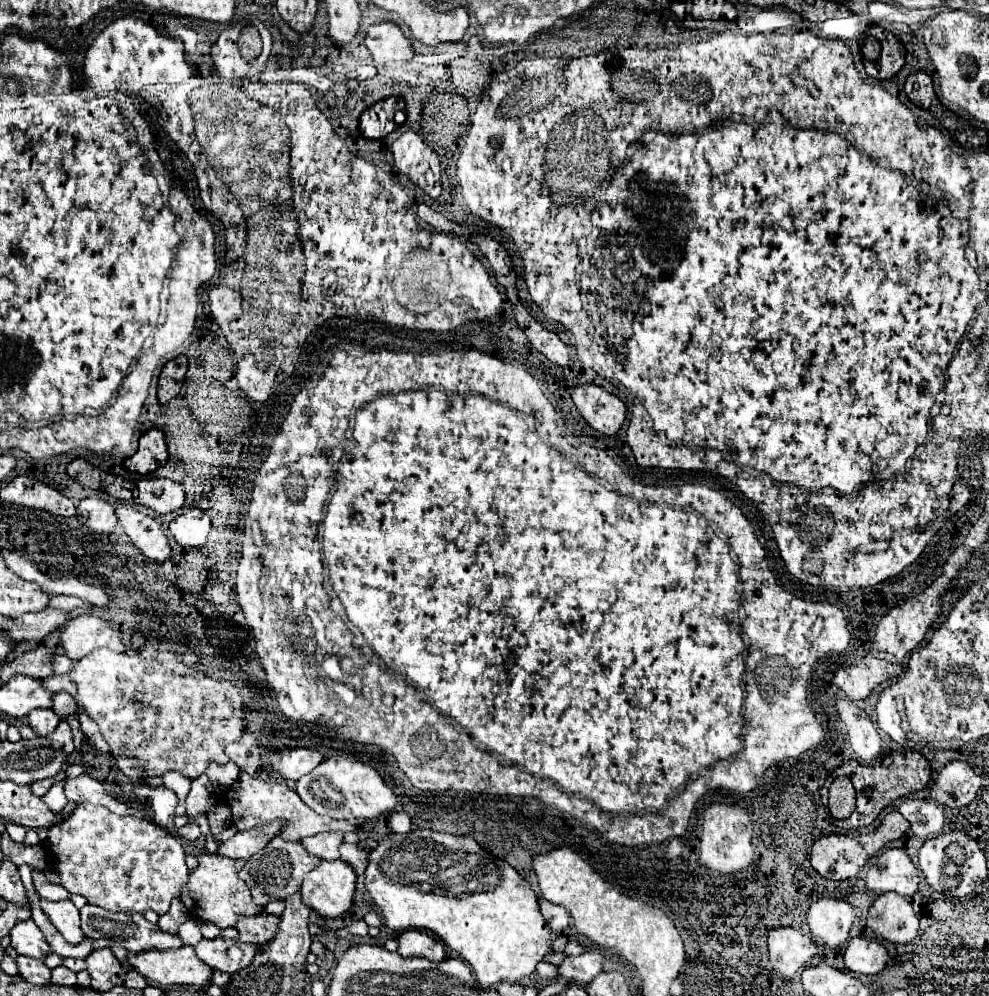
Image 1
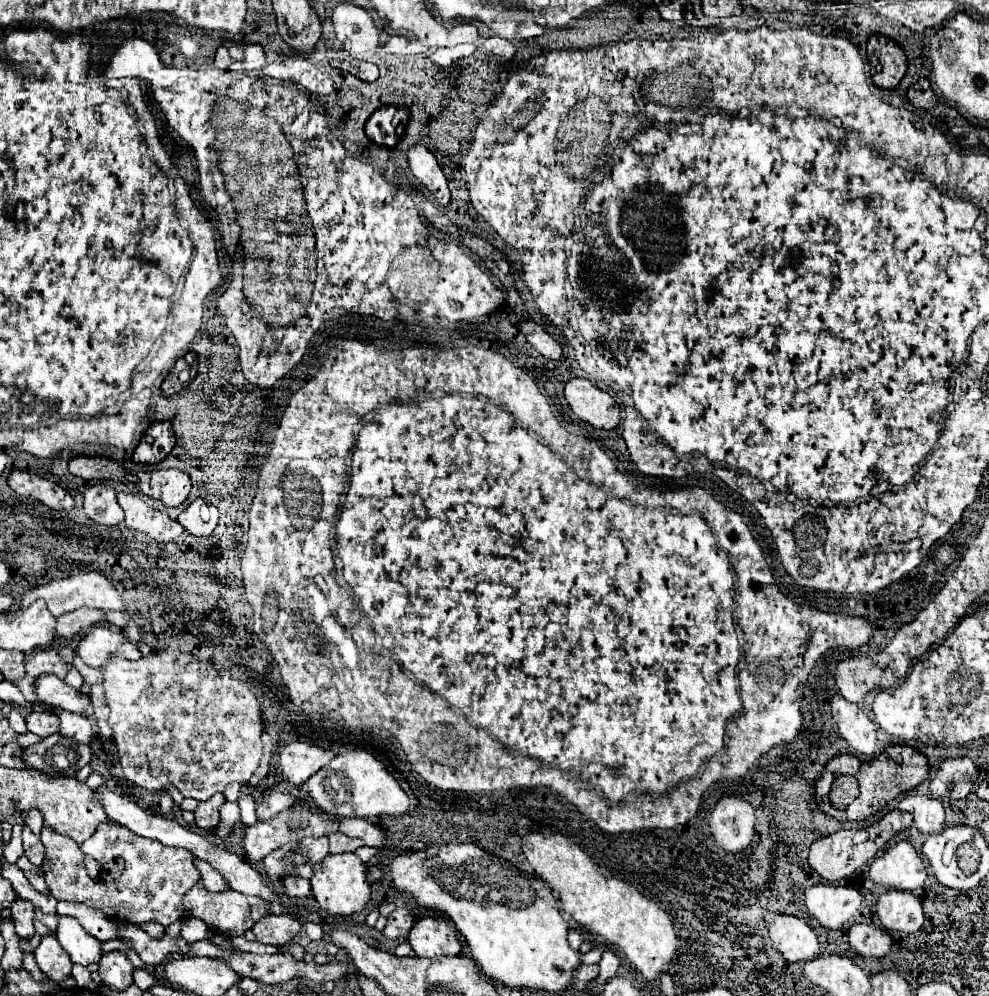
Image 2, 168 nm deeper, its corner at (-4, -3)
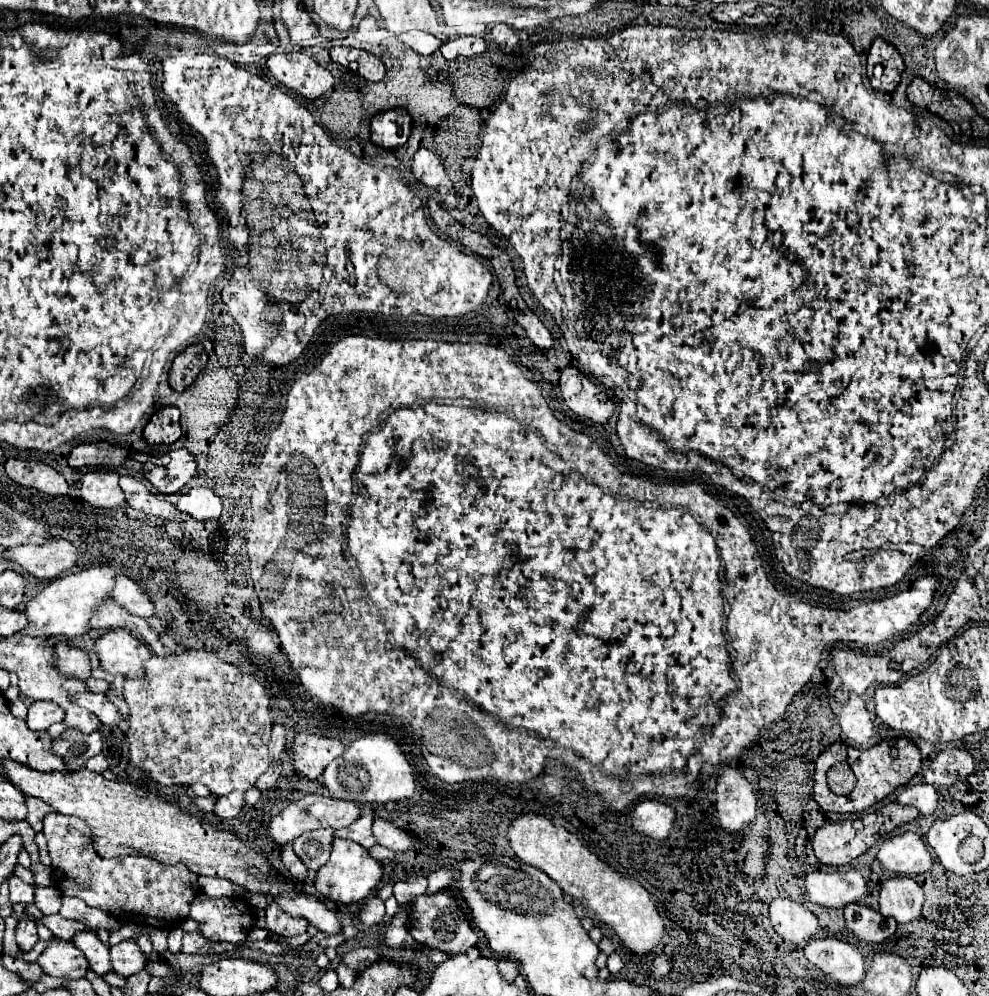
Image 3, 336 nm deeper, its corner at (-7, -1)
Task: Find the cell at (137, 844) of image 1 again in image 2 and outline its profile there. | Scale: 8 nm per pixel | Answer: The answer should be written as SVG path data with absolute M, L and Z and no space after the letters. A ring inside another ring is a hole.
M113 821L101 823L95 835L83 843L57 831L43 829L41 843L45 845L43 871L51 895L57 901L73 901L99 909L117 921L159 921L165 927L175 923L183 917L183 895L199 879L199 871L195 869L189 851L139 837ZM89 857L101 863L99 871L93 875L89 875Z

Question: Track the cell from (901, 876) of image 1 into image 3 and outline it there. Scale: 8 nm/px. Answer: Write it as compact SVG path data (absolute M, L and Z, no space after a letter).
M916 833L894 835L878 849L878 861L894 875L920 875L932 867L932 857Z

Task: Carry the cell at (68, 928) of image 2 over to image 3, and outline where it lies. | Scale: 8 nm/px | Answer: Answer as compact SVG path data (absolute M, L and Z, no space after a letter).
M92 931L76 933L72 943L86 955L86 959L90 961L90 969L96 975L104 977L104 975L112 973L112 963L108 959L108 947L96 937L96 933L92 933Z

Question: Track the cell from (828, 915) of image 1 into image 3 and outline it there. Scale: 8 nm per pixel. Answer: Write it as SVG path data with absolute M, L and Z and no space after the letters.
M816 869L806 873L806 889L810 901L830 907L830 909L840 909L846 907L848 903L858 901L867 889L867 880L858 871L824 871Z

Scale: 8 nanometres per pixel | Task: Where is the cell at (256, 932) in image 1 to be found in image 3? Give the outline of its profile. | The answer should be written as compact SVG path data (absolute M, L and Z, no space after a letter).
M270 901L266 907L266 929L272 933L278 933L282 937L296 937L304 933L308 927L308 921L300 917L290 917L280 909L276 901Z

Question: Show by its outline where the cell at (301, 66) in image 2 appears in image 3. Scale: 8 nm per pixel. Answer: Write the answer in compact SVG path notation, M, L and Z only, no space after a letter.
M304 53L270 55L266 65L282 85L306 99L316 99L334 85L332 73Z

